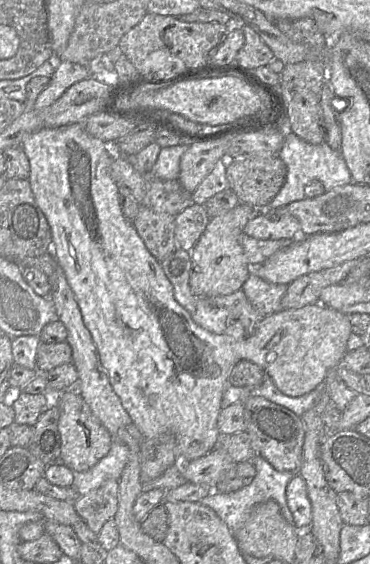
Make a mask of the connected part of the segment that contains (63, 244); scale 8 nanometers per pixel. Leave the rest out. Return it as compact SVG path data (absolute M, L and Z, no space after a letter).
M74 123L59 128L41 129L30 134L22 143L22 148L29 159L29 182L35 201L44 213L52 232L51 253L63 269L67 281L73 291L75 300L79 306L83 322L97 347L102 366L107 371L113 390L118 395L121 403L144 439L154 438L164 433L171 433L177 441L176 456L182 465L194 459L208 454L215 446L219 437L217 427L218 415L221 411L221 400L225 388L229 384L229 375L232 368L241 360L251 361L260 366L273 380L276 387L285 395L302 396L324 384L326 373L329 369L342 364L347 351L347 341L352 333L349 316L343 312L325 306L320 303L308 304L301 308L285 309L265 316L258 324L253 335L244 339L235 339L226 334L216 334L199 326L190 313L182 307L174 297L172 283L165 275L160 262L149 252L137 231L123 215L120 205L118 188L111 177L111 163L118 155L118 148L111 148L105 142L89 135L82 123Z

